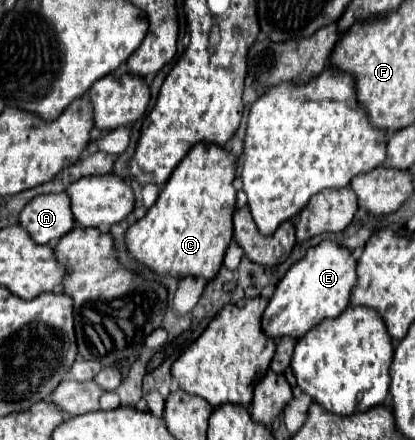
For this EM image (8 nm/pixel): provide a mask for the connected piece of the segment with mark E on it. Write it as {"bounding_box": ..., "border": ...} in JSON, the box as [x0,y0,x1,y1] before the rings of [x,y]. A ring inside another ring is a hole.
{"bounding_box":[261,241,355,341],"border":[[[323,241],[311,247],[307,255],[297,261],[279,281],[261,319],[263,333],[275,341],[283,337],[301,339],[321,319],[333,319],[347,309],[349,293],[355,285],[355,279],[355,259],[351,257],[349,249],[339,247],[331,241]]]}

